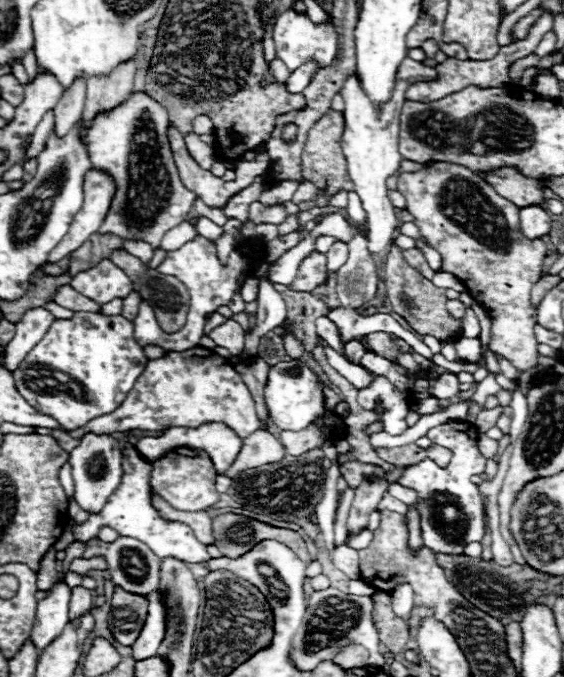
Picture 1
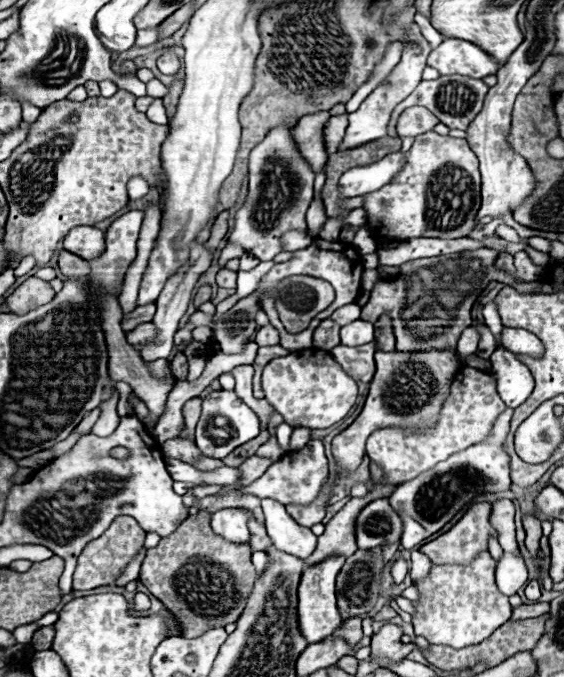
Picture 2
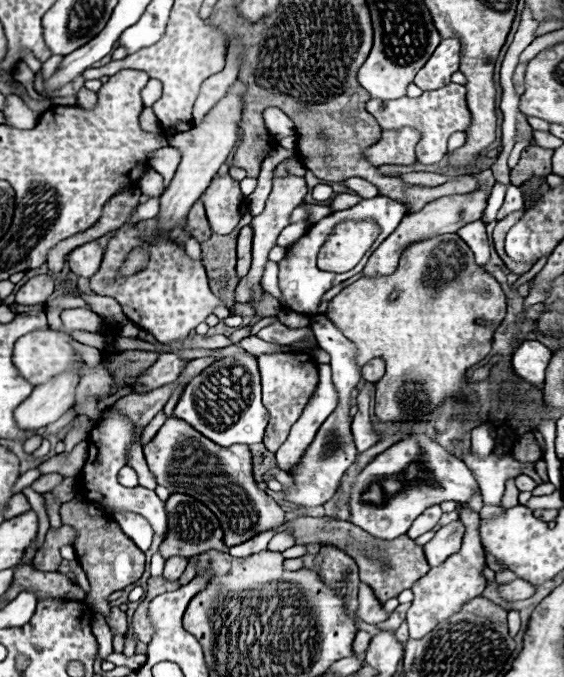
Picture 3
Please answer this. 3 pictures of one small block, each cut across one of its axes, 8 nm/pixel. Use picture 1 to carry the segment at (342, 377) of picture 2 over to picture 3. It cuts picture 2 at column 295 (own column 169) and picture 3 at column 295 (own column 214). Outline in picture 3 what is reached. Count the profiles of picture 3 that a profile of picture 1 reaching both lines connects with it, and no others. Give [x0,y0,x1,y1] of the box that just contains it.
[258,354,318,452]

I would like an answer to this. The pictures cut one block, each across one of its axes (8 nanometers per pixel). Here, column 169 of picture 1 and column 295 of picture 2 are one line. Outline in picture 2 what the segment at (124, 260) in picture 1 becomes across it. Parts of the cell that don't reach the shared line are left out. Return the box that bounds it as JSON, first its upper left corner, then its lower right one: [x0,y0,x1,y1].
[276,276,334,332]

